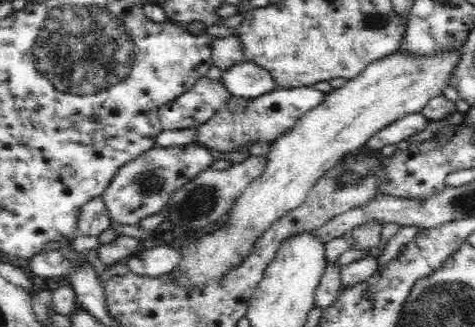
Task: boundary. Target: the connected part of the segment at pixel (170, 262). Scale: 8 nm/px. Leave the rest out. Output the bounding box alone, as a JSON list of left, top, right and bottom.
[124,245,182,277]

